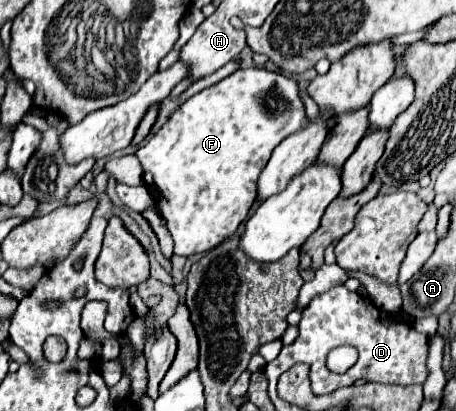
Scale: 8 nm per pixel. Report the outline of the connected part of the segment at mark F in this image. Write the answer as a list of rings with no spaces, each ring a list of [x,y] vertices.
[[[239,68],[235,70],[231,76],[227,76],[225,80],[221,80],[219,84],[215,86],[209,86],[205,88],[203,92],[191,96],[169,120],[167,124],[145,144],[141,144],[141,148],[135,152],[135,156],[139,158],[141,166],[143,166],[143,182],[155,202],[155,206],[161,210],[165,222],[167,222],[167,230],[171,232],[171,238],[173,238],[173,254],[175,256],[193,256],[193,254],[203,254],[211,248],[215,248],[217,244],[221,244],[223,240],[227,240],[229,236],[235,234],[235,230],[239,228],[239,224],[247,218],[255,198],[257,198],[257,178],[259,178],[259,172],[265,168],[265,164],[269,162],[269,156],[273,152],[273,148],[283,140],[287,138],[289,134],[297,132],[303,128],[303,122],[305,122],[305,108],[303,108],[303,102],[299,98],[299,86],[293,78],[287,78],[287,76],[281,76],[281,74],[275,74],[275,72],[269,72],[265,68]]]

